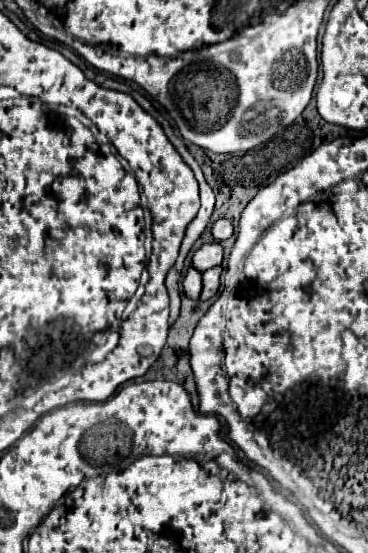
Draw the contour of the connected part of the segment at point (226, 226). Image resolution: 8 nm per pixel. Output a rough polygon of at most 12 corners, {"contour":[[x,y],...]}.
{"contour":[[226,218],[212,226],[216,242],[228,240],[234,232]]}

